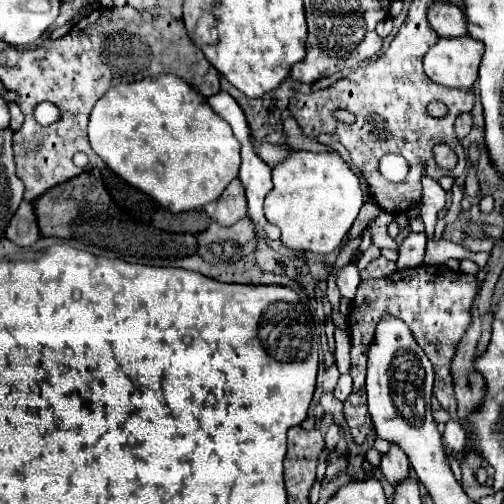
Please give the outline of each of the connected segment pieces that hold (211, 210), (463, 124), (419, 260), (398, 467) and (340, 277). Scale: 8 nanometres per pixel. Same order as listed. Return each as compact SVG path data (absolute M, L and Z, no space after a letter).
M238 178L232 180L226 186L226 190L220 194L220 198L208 204L204 210L218 224L224 226L236 224L240 218L246 216L246 196L244 196L242 182Z
M460 114L460 116L456 118L456 132L458 132L458 136L460 136L460 138L468 136L470 128L472 128L472 116L470 116L470 114Z
M424 232L408 234L400 244L400 258L396 262L398 270L422 266L424 264L424 254L426 254L426 236L424 236Z
M390 446L390 450L382 456L380 468L384 476L390 480L390 484L398 484L408 476L410 462L408 462L408 456L400 450L400 446Z
M350 262L340 270L334 270L332 266L328 266L328 270L336 274L336 282L338 282L342 296L350 300L356 294L356 288L360 284L360 274L358 274L358 268L356 268L356 262Z

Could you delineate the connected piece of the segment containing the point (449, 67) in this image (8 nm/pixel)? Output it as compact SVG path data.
M470 36L440 38L424 54L424 72L432 82L448 88L472 88L478 78L478 66L484 44Z

